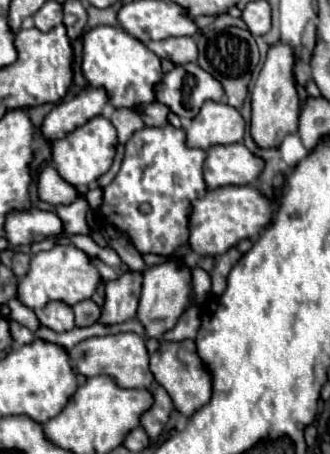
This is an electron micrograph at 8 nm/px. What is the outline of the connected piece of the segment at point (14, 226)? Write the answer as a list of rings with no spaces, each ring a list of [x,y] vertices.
[[[11,211],[5,219],[5,237],[13,245],[31,245],[47,237],[63,235],[63,223],[57,213],[45,211]]]

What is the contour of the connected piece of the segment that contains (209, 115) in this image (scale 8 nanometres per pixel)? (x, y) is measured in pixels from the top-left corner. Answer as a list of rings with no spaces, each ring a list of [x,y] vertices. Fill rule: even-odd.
[[[207,101],[197,117],[191,119],[191,125],[185,131],[189,147],[209,149],[211,145],[229,145],[243,141],[245,121],[237,109],[231,109],[227,103]]]

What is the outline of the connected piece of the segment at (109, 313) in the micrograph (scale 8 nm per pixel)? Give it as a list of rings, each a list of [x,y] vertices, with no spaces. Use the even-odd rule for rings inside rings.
[[[123,273],[119,281],[107,281],[105,303],[101,307],[99,323],[115,325],[135,317],[135,309],[141,293],[141,273]]]

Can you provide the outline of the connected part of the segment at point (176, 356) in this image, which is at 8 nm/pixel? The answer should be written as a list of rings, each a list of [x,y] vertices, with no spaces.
[[[161,341],[159,349],[149,359],[149,369],[155,381],[169,393],[175,411],[179,411],[183,417],[191,417],[211,399],[211,375],[203,369],[203,363],[199,361],[195,341]]]

